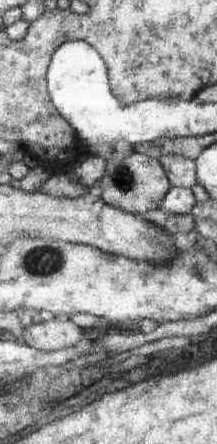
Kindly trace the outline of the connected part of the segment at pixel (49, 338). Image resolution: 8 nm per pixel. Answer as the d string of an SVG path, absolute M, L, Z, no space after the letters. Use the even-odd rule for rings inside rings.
M54 317L49 321L33 323L23 331L25 331L23 337L27 345L37 349L48 349L48 351L71 348L85 342L83 329L71 319L64 317Z

